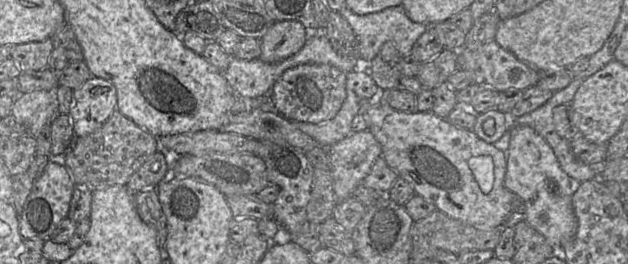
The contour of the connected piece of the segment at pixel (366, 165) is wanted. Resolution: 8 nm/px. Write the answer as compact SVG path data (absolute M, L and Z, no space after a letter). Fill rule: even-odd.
M371 131L352 132L328 148L336 205L353 195L370 173L382 147Z

